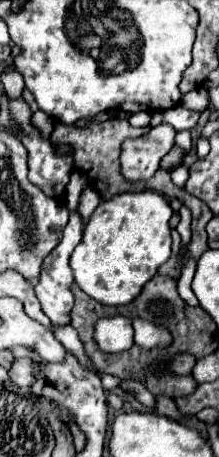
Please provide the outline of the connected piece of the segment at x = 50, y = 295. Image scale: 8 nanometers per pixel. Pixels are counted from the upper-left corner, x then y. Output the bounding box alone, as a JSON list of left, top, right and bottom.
[34,210,84,328]

